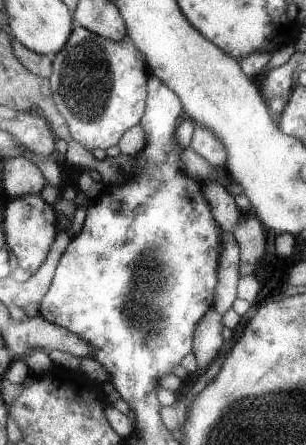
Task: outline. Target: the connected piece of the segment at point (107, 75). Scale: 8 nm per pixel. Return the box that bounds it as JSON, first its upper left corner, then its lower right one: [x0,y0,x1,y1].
[50,26,151,150]

